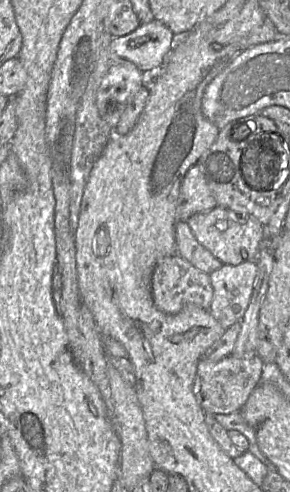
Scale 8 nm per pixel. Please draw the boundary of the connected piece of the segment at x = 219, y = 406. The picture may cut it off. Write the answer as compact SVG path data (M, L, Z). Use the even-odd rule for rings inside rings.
M229 355L212 362L201 358L194 381L193 392L205 413L230 414L240 411L254 388L260 383L263 361L258 356L235 358Z

